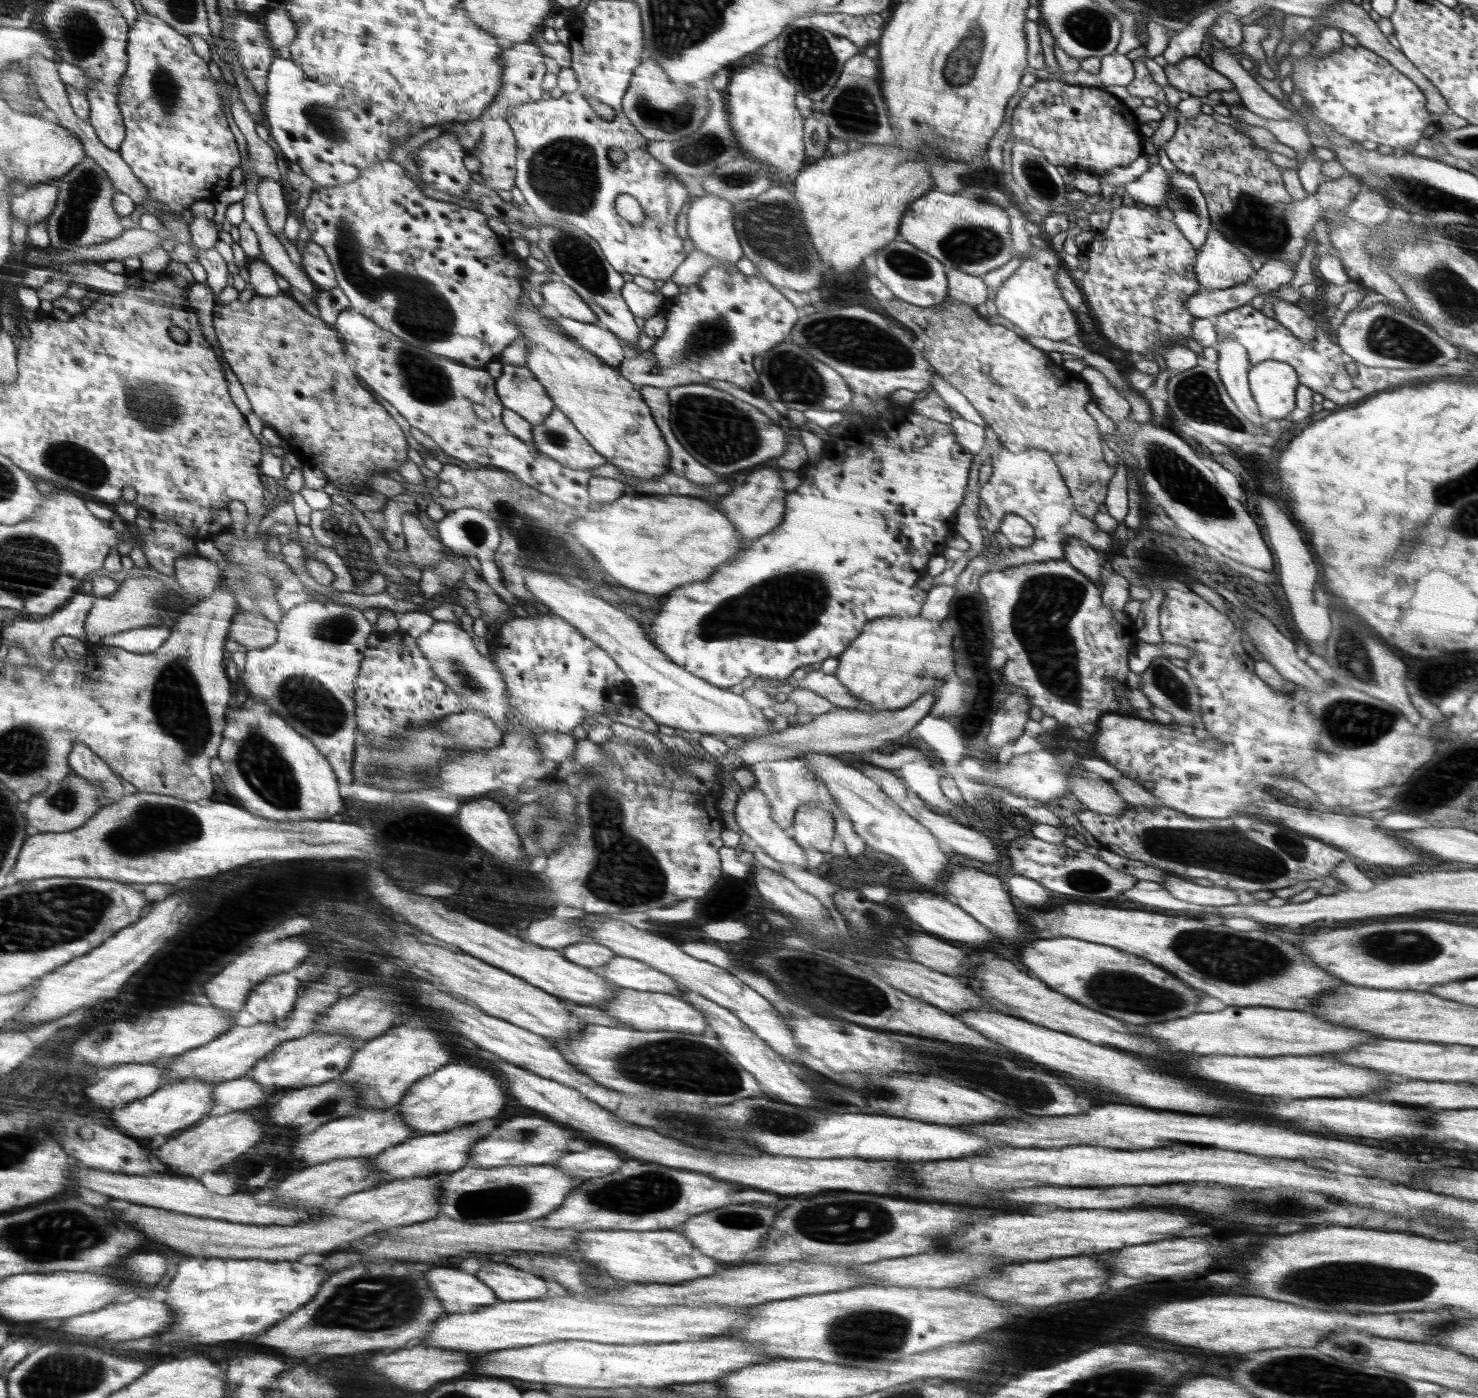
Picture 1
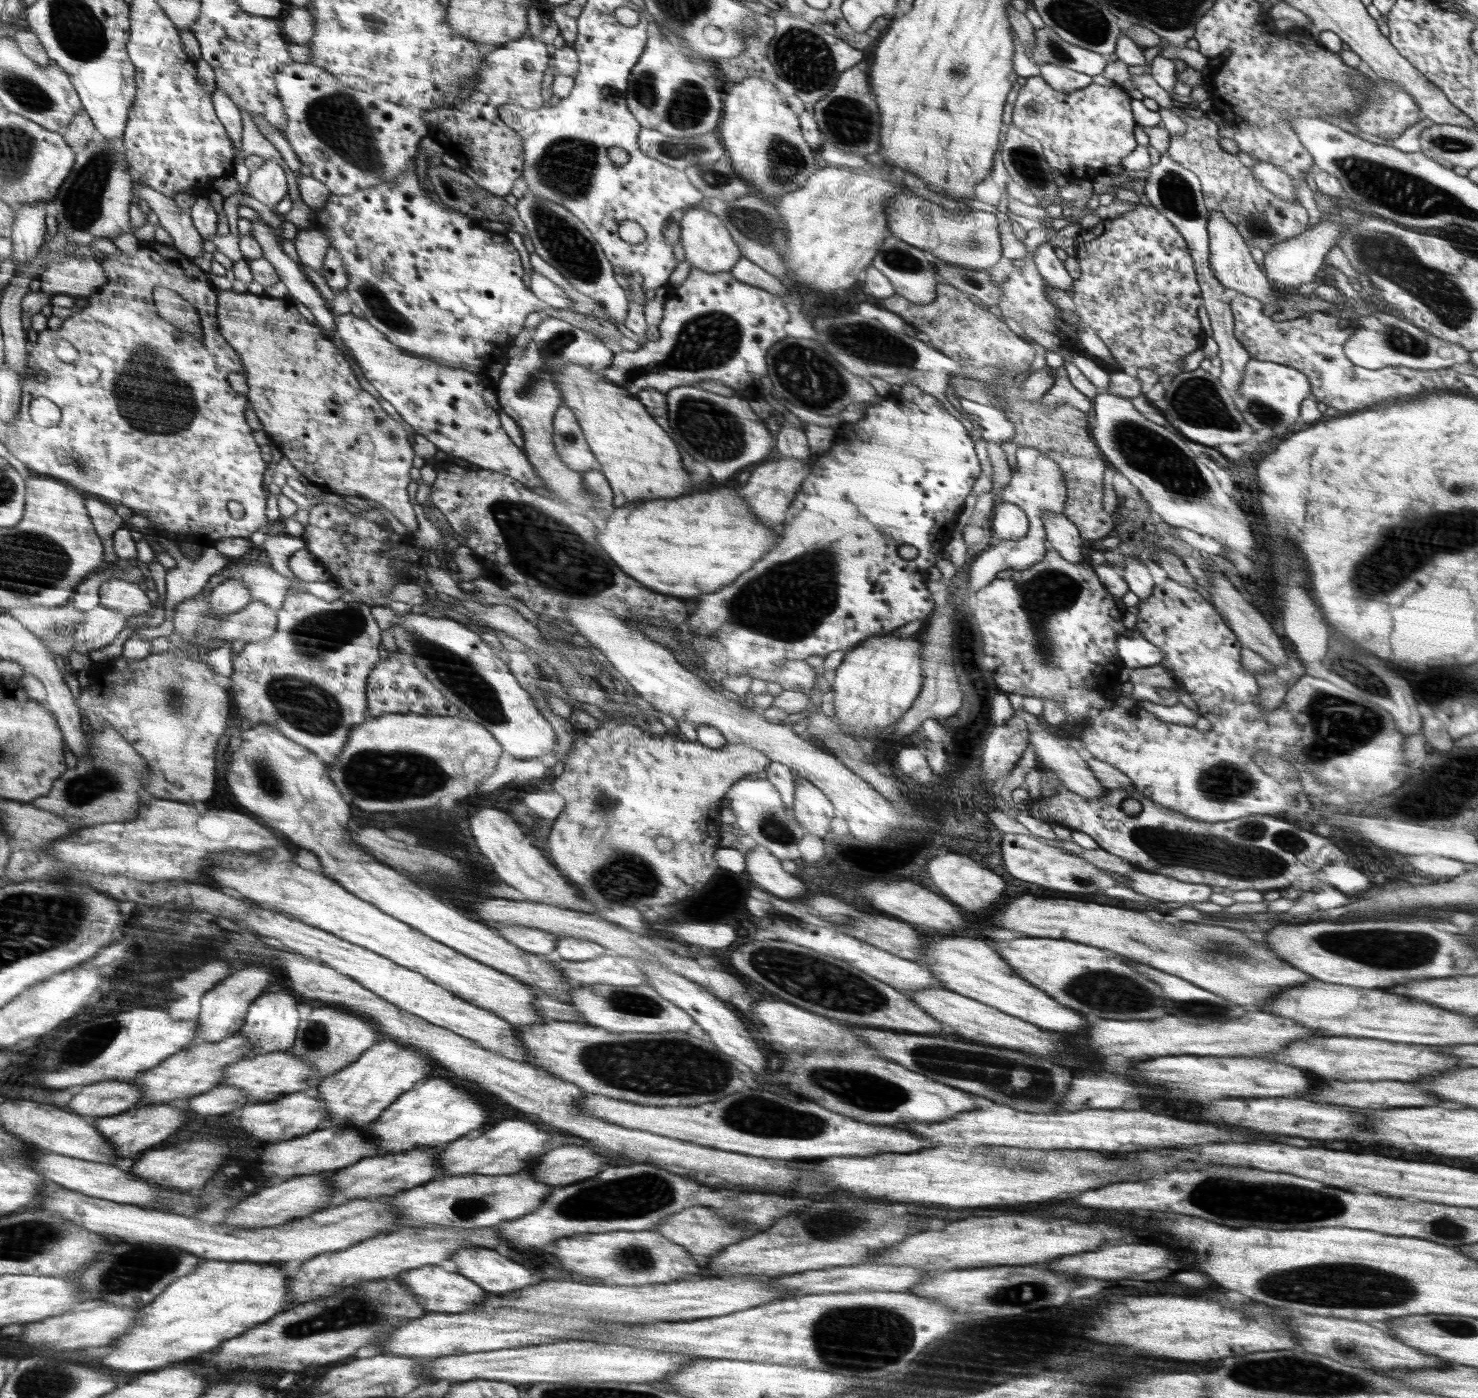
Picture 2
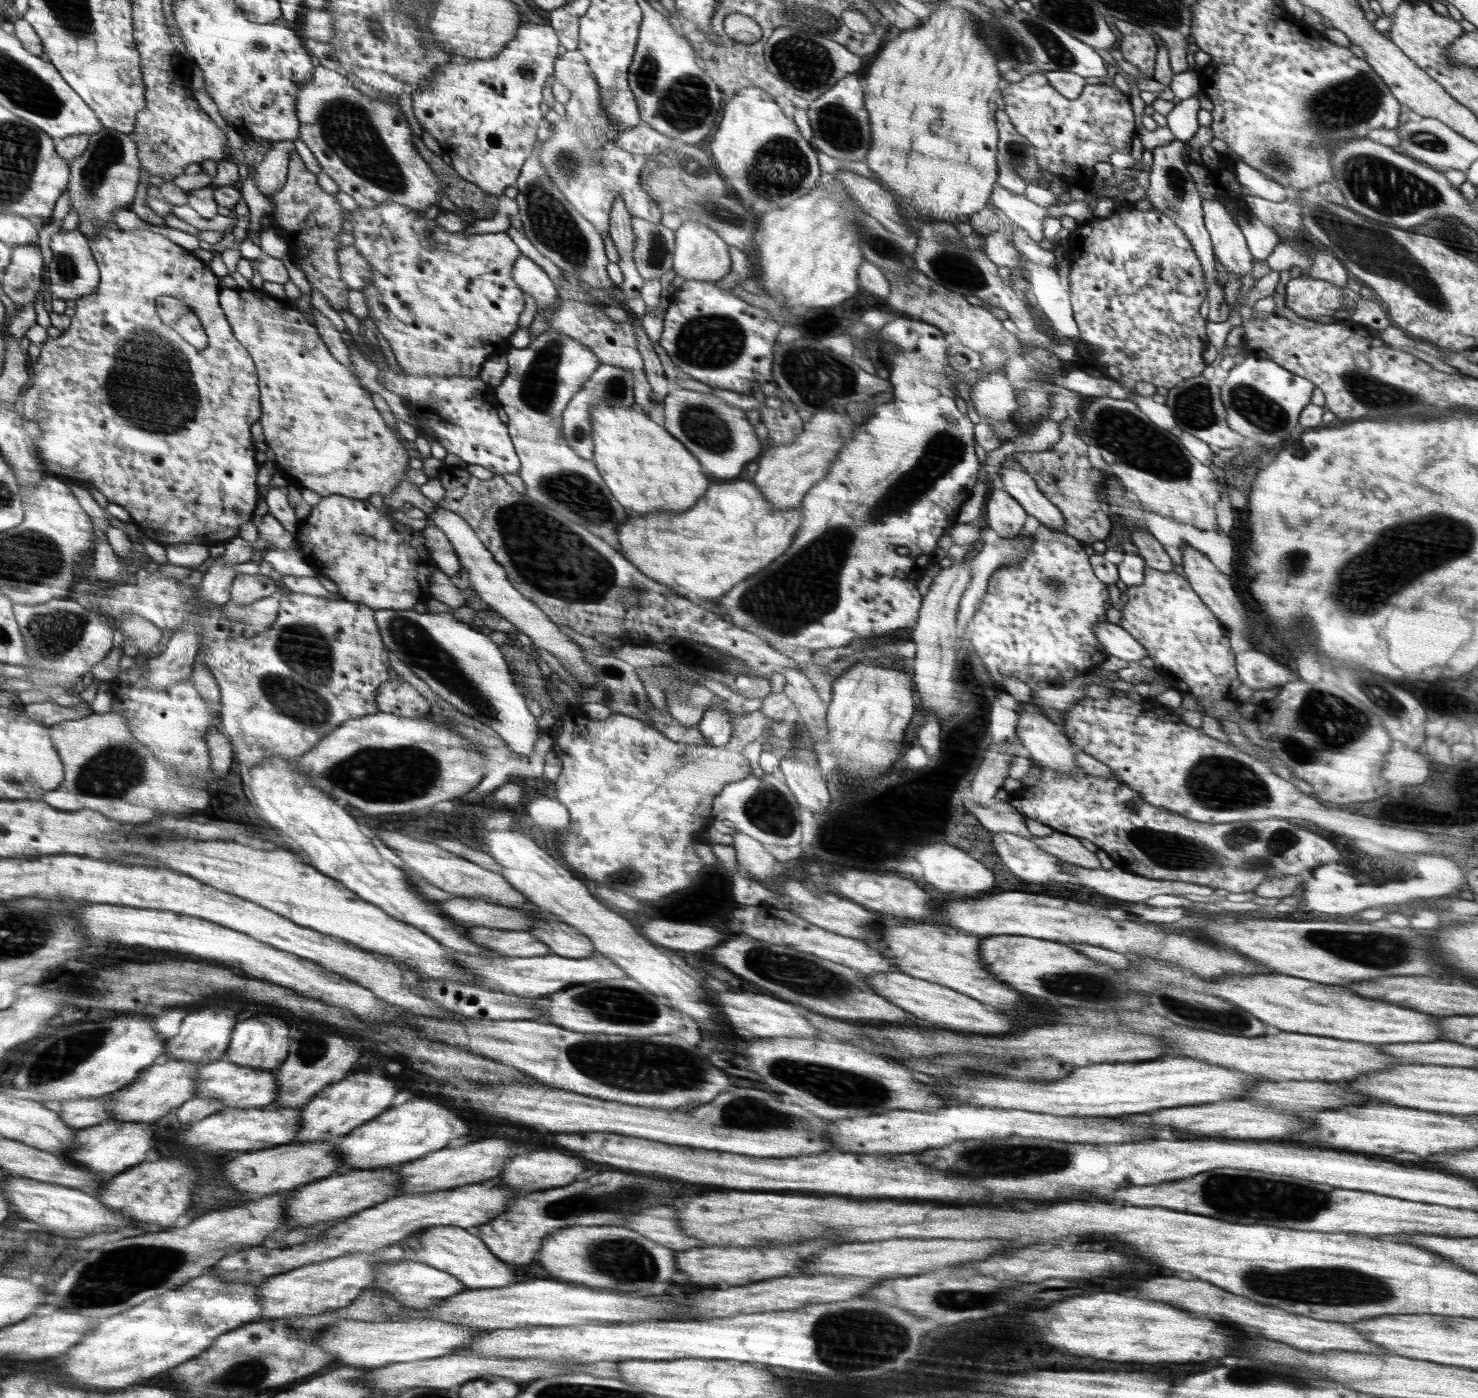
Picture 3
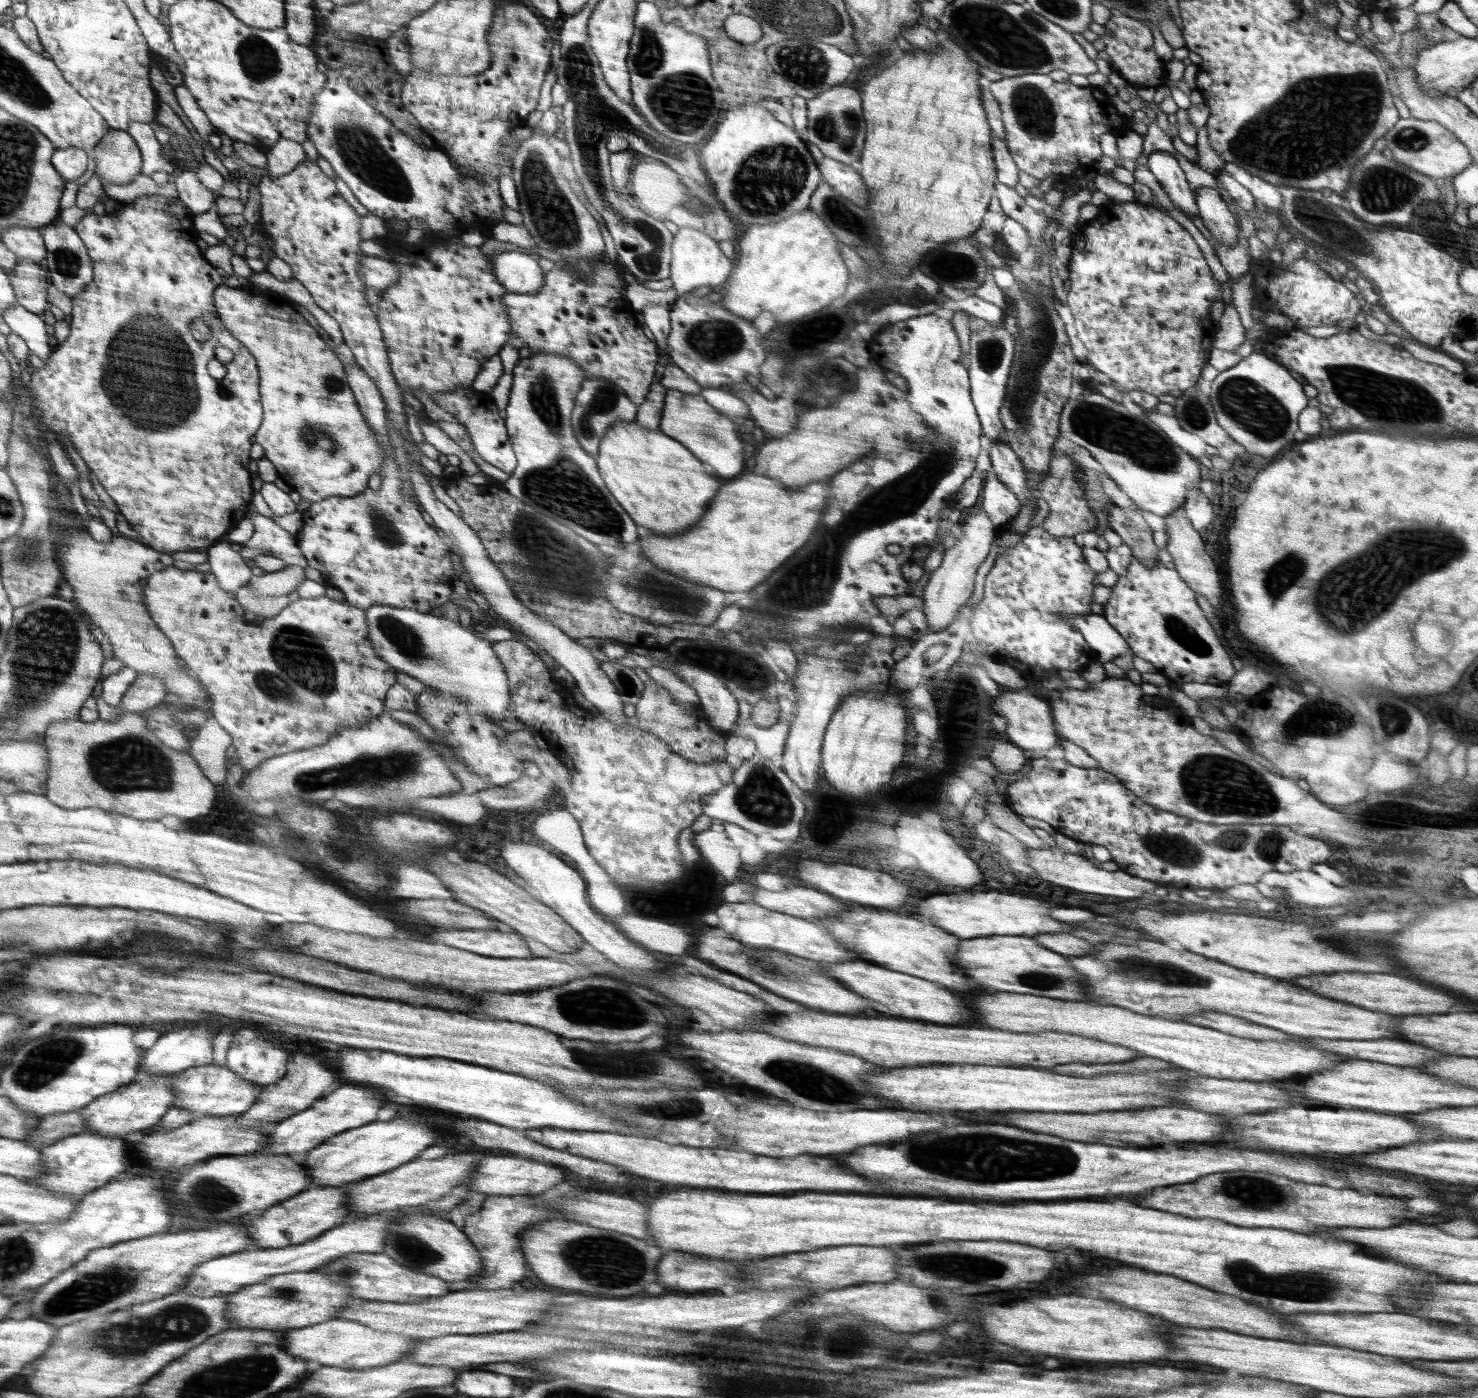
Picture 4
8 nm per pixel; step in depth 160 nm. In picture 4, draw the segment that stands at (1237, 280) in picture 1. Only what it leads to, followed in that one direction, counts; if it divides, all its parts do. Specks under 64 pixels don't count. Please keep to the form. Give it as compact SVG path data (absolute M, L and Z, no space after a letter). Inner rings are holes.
M1198 188L1196 205L1197 216L1202 218L1214 240L1222 246L1234 246L1239 243L1239 219L1231 212L1218 191L1214 188Z

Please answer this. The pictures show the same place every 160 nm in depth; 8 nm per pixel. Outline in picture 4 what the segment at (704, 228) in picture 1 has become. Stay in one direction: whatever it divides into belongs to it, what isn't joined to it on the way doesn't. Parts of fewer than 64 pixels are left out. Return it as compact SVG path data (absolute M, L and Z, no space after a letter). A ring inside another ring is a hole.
M680 227L677 234L673 235L669 278L678 297L699 286L713 287L728 280L734 268L734 261L720 251L718 243L715 238L708 237L708 234L689 227Z

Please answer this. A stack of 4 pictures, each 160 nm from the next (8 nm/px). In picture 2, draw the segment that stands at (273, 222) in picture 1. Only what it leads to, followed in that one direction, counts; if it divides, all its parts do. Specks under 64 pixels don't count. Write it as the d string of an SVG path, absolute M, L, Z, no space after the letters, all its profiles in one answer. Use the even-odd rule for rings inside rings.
M265 160L260 168L252 170L250 180L243 188L244 193L270 206L274 212L279 202L288 194L287 191L284 170L278 162L272 162L272 160Z

